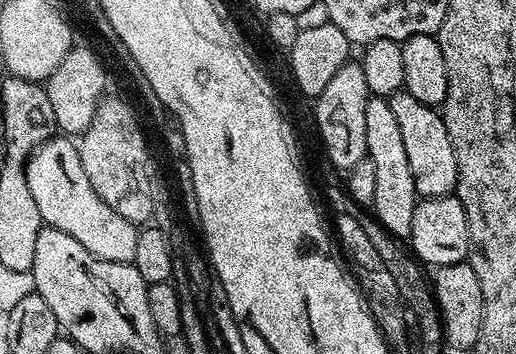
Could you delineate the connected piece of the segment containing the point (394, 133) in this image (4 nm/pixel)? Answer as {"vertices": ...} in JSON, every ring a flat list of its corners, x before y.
{"vertices":[[375,95,369,96,366,103,366,147,368,157,374,163,374,172,378,174,376,192,378,200,374,206,374,216,383,225,384,230,393,237,411,238,414,211,418,200,414,187,414,175,410,175,410,162,406,159,402,134,394,111,390,111,390,103,387,99]]}

